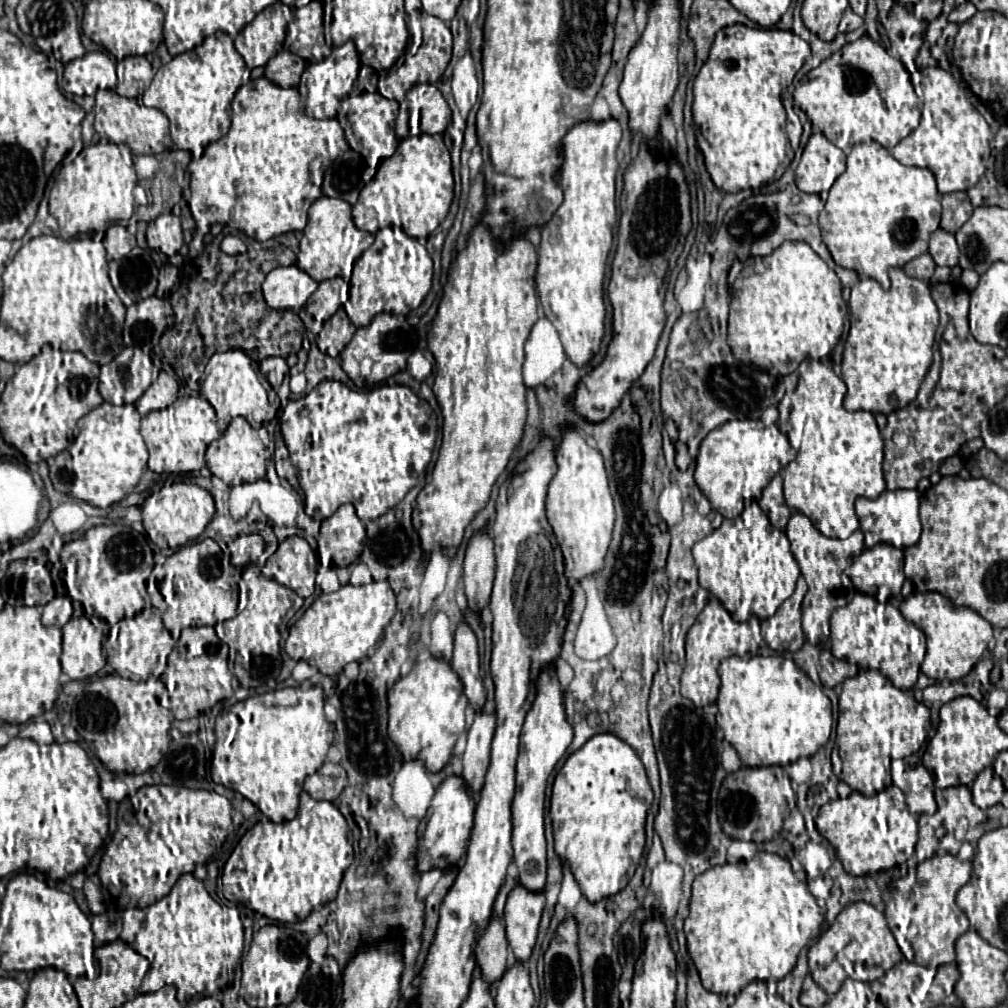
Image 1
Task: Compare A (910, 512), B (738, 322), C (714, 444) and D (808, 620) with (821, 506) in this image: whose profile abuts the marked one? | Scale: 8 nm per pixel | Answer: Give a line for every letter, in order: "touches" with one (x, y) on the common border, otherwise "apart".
A: touches (866, 497)
B: touches (799, 365)
C: touches (789, 444)
D: touches (819, 530)

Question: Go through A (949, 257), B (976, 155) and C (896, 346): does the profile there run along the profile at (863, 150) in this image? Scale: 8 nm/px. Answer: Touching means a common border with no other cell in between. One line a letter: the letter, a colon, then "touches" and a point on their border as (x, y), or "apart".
A: touches (929, 238)
B: touches (920, 167)
C: touches (879, 282)

